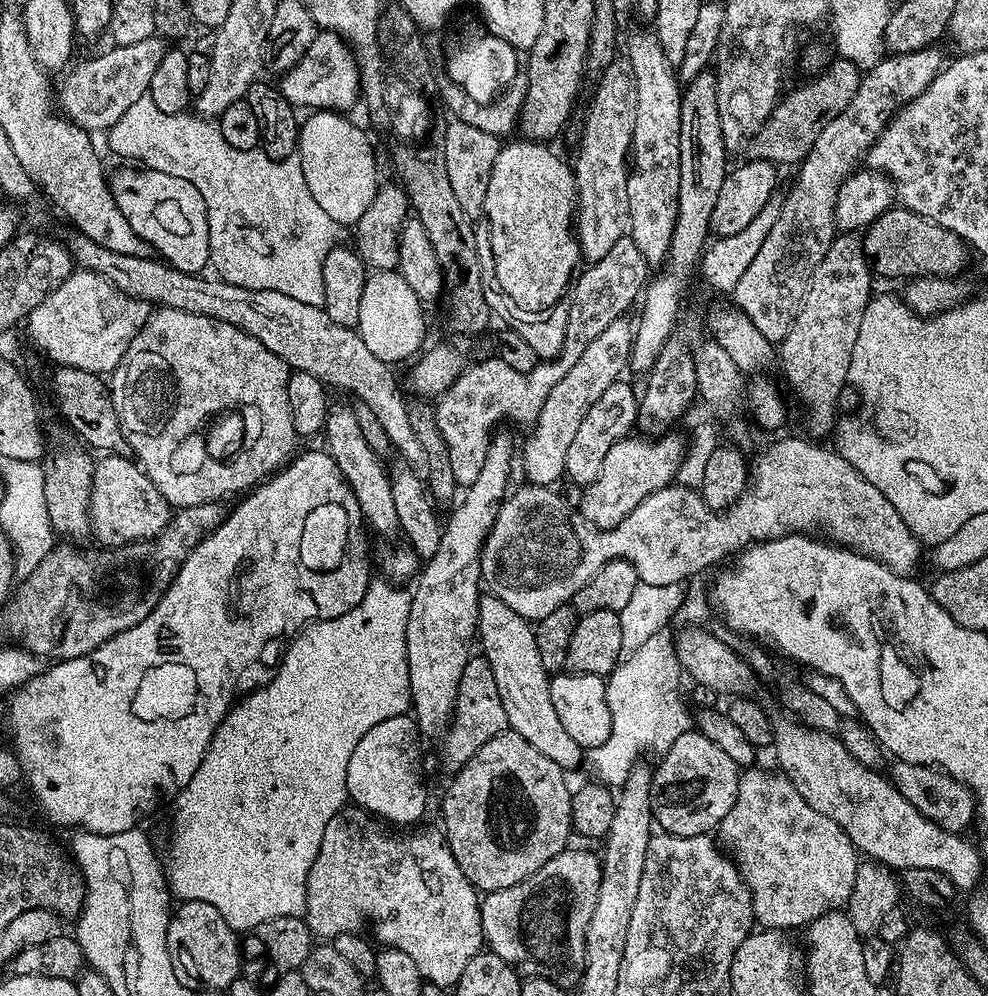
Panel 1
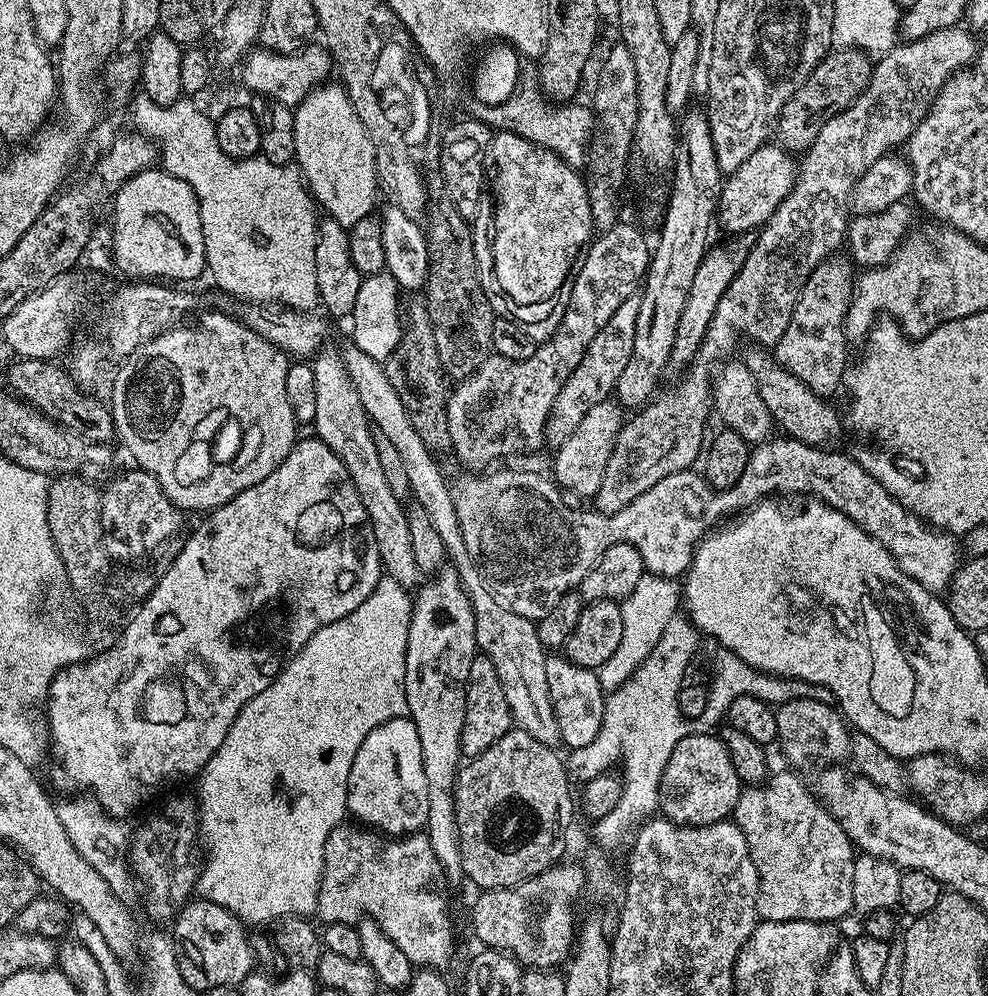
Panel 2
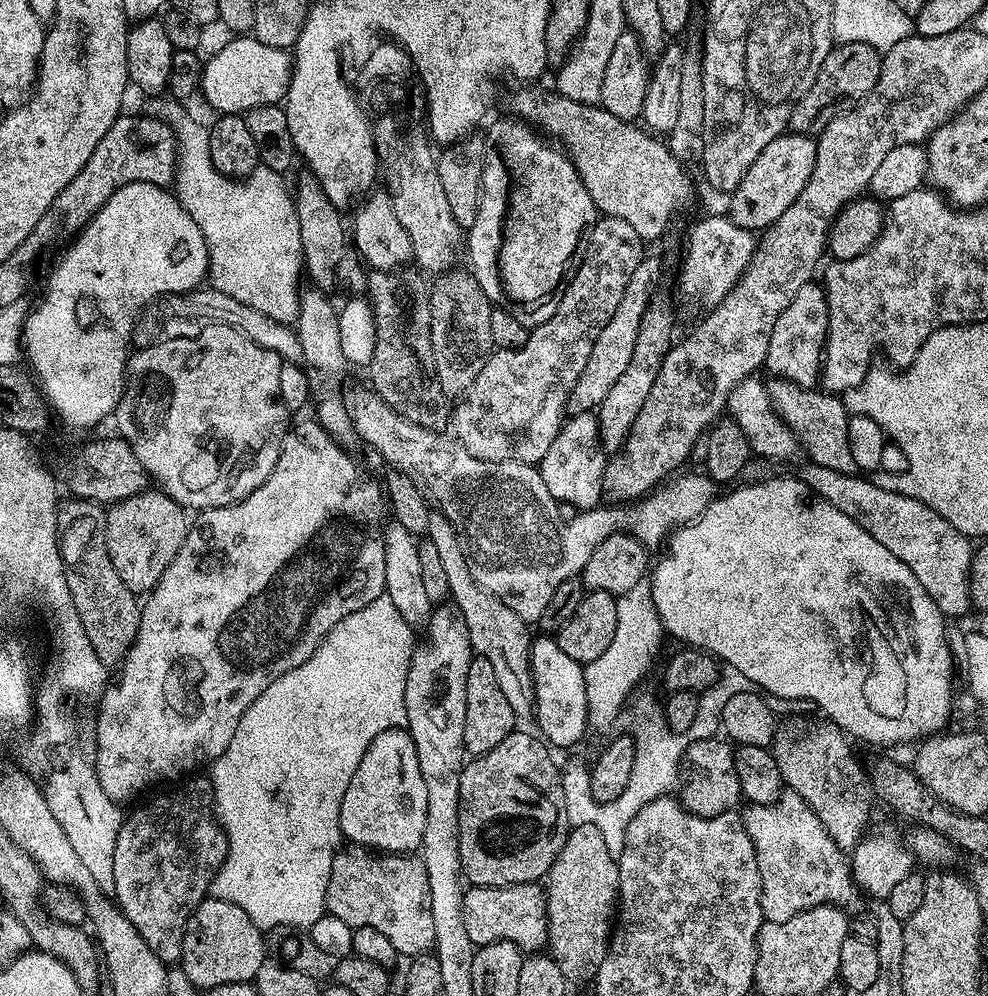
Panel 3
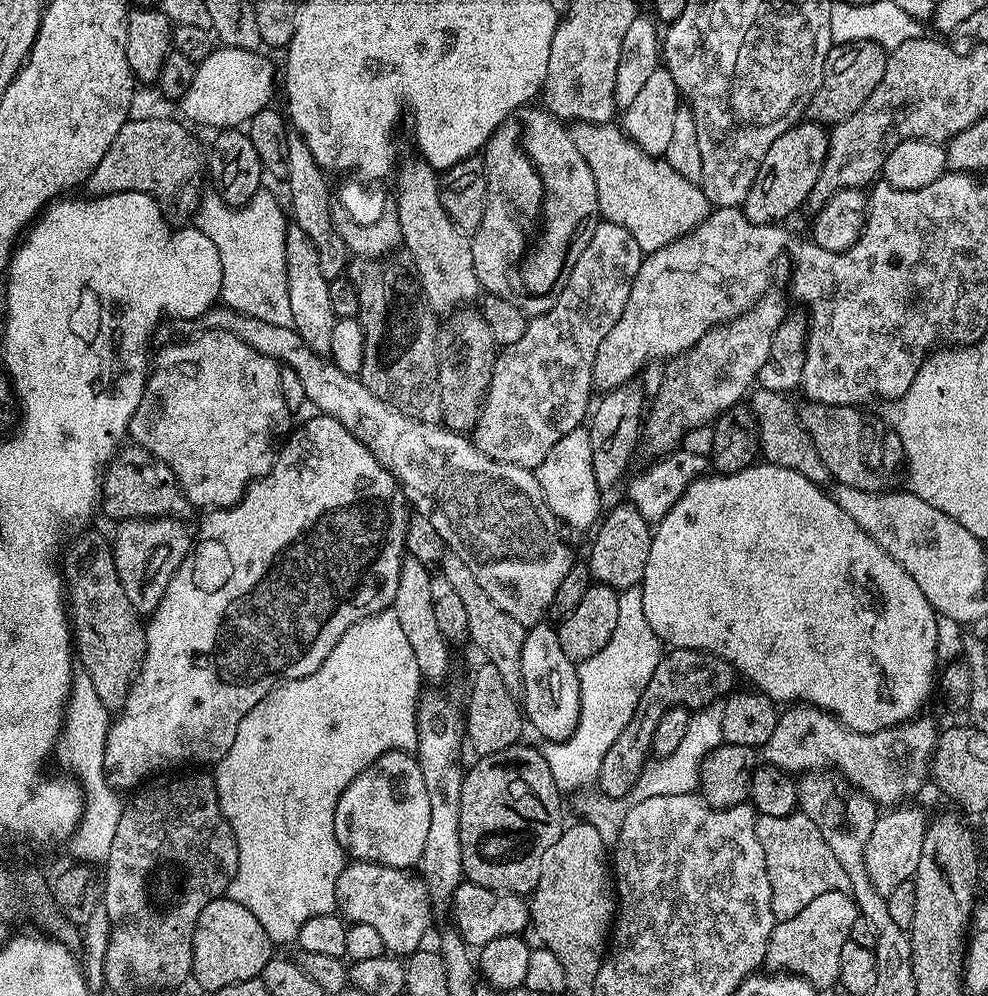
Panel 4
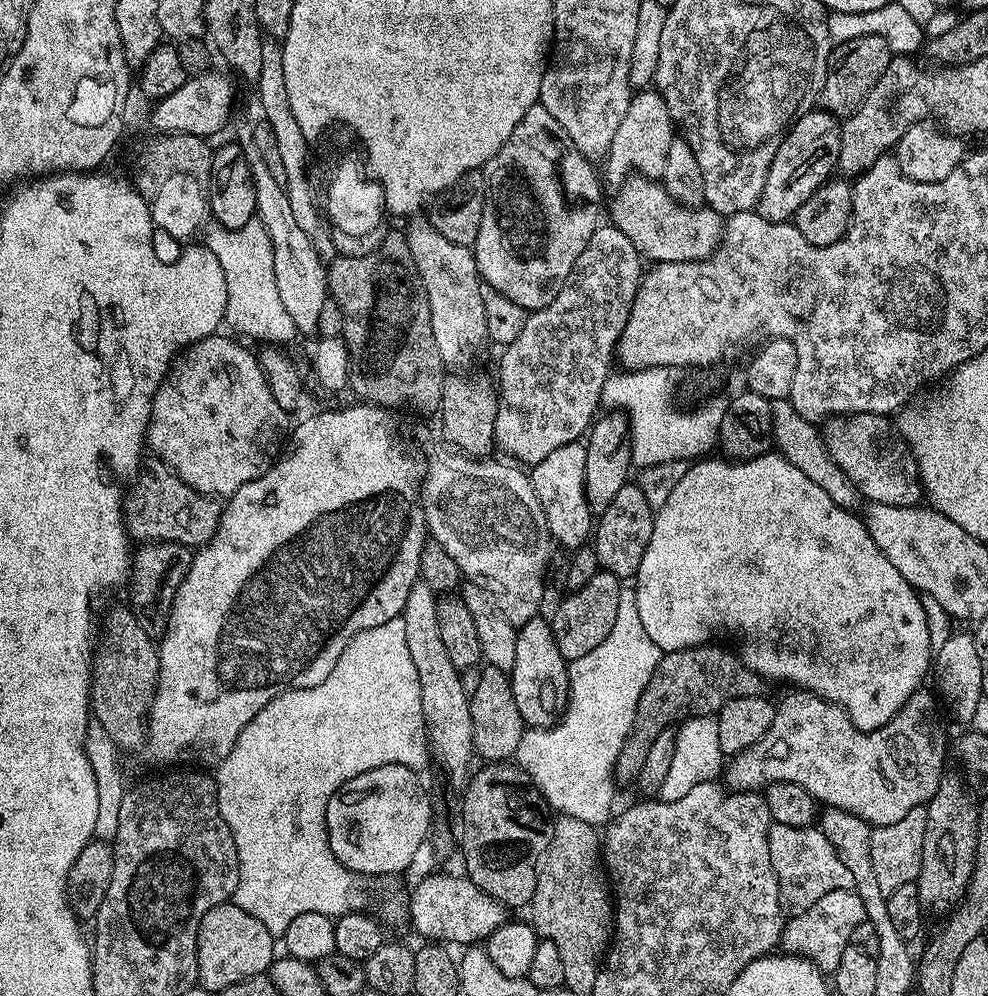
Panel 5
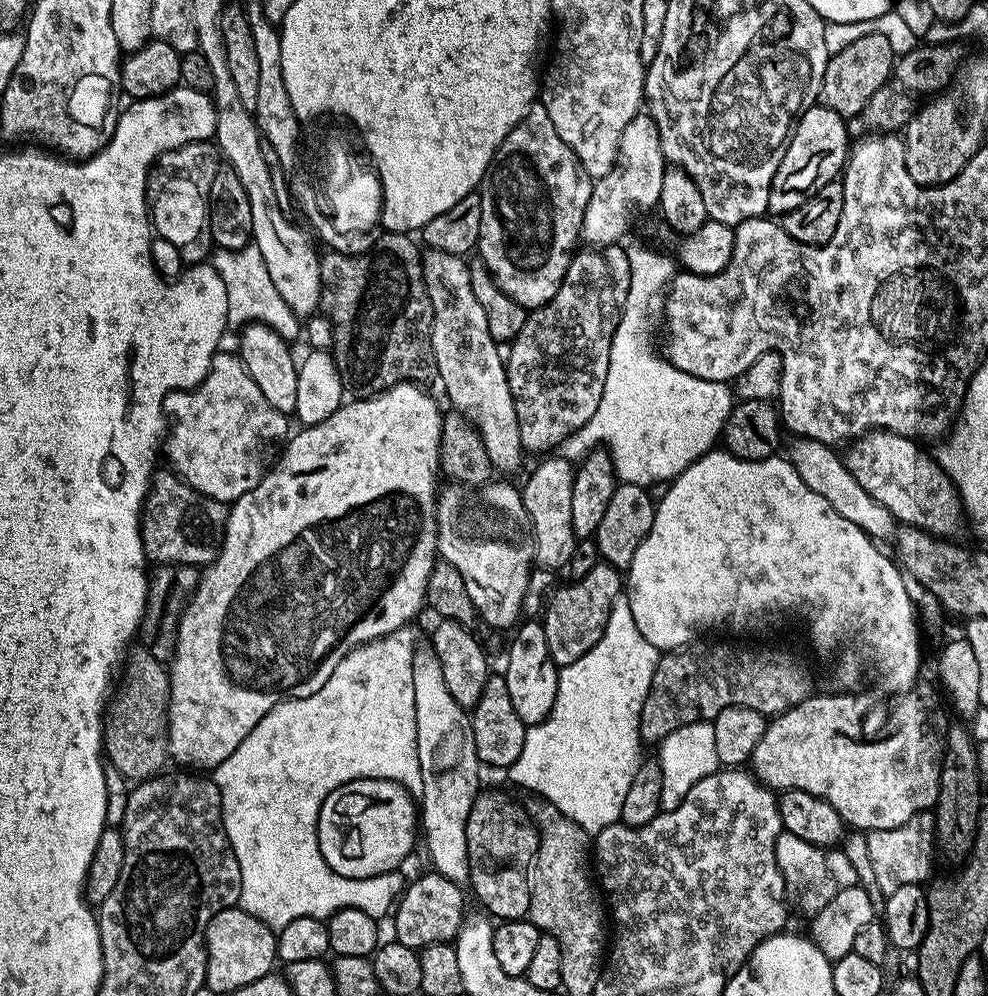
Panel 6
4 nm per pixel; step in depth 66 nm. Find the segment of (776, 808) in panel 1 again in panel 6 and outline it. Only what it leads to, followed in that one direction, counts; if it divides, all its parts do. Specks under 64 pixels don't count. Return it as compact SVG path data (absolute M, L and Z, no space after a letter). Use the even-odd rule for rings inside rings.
M781 831L775 846L778 870L782 870L784 895L791 907L800 912L814 914L822 910L842 890L857 887L854 866L843 850L825 850L798 838L798 834Z

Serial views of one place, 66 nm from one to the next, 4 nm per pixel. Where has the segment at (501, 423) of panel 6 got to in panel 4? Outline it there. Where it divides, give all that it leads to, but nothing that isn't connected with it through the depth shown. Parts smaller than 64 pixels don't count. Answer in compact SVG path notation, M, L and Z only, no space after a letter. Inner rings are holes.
M422 158L415 159L406 161L404 165L401 163L394 176L394 205L401 226L401 241L403 247L408 247L408 252L412 255L411 267L428 307L436 314L452 314L471 305L468 303L472 299L475 301L482 292L474 274L472 241L454 226L454 222L442 206L441 181L438 179L437 169L430 167Z

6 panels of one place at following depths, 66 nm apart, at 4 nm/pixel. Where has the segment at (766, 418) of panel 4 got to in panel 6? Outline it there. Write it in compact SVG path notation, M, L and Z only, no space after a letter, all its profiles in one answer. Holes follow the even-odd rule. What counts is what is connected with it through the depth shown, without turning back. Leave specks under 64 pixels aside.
M796 438L791 442L793 443L792 449L786 452L787 459L791 460L802 482L806 482L806 486L810 486L814 494L822 494L822 498L826 498L826 502L830 502L830 506L834 506L834 510L842 514L842 518L854 522L854 526L861 528L873 540L885 542L884 540L893 539L894 521L890 510L886 510L882 502L874 502L874 498L870 498L870 494L866 494L866 490L858 486L854 474L846 470L841 453L833 445L803 438Z

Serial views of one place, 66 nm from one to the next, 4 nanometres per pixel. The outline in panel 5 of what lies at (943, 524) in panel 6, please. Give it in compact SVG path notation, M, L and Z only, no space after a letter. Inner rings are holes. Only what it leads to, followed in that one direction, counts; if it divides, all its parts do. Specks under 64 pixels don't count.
M857 412L855 416L837 416L823 425L822 437L830 458L842 470L842 474L855 486L865 501L886 506L919 505L922 500L920 473L916 470L916 461L905 459L904 472L900 469L900 456L884 444L888 436L889 421L872 412Z

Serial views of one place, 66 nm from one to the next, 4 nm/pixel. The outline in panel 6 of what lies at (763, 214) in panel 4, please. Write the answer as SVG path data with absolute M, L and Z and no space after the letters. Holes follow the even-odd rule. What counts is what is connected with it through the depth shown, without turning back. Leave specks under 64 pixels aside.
M823 106L807 108L797 119L789 137L782 162L778 162L778 174L770 186L768 212L783 214L798 210L812 193L822 190L843 173L845 163L850 155L850 139L845 117Z

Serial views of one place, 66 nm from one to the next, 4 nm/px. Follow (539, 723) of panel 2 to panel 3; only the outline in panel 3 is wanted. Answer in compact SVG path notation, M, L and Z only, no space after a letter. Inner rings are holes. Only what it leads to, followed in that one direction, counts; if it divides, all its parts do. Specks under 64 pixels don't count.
M430 511L426 536L431 544L438 546L442 567L446 570L446 582L450 582L448 594L456 611L466 622L473 653L485 656L490 666L494 666L498 686L502 686L502 694L506 694L506 702L510 702L510 710L514 710L517 718L531 717L536 707L536 695L530 666L530 650L534 636L533 633L528 633L529 621L514 614L510 606L502 603L497 596L490 595L482 586L478 586L474 574L470 574L470 566L464 556L464 545L460 543L460 536L443 512Z

